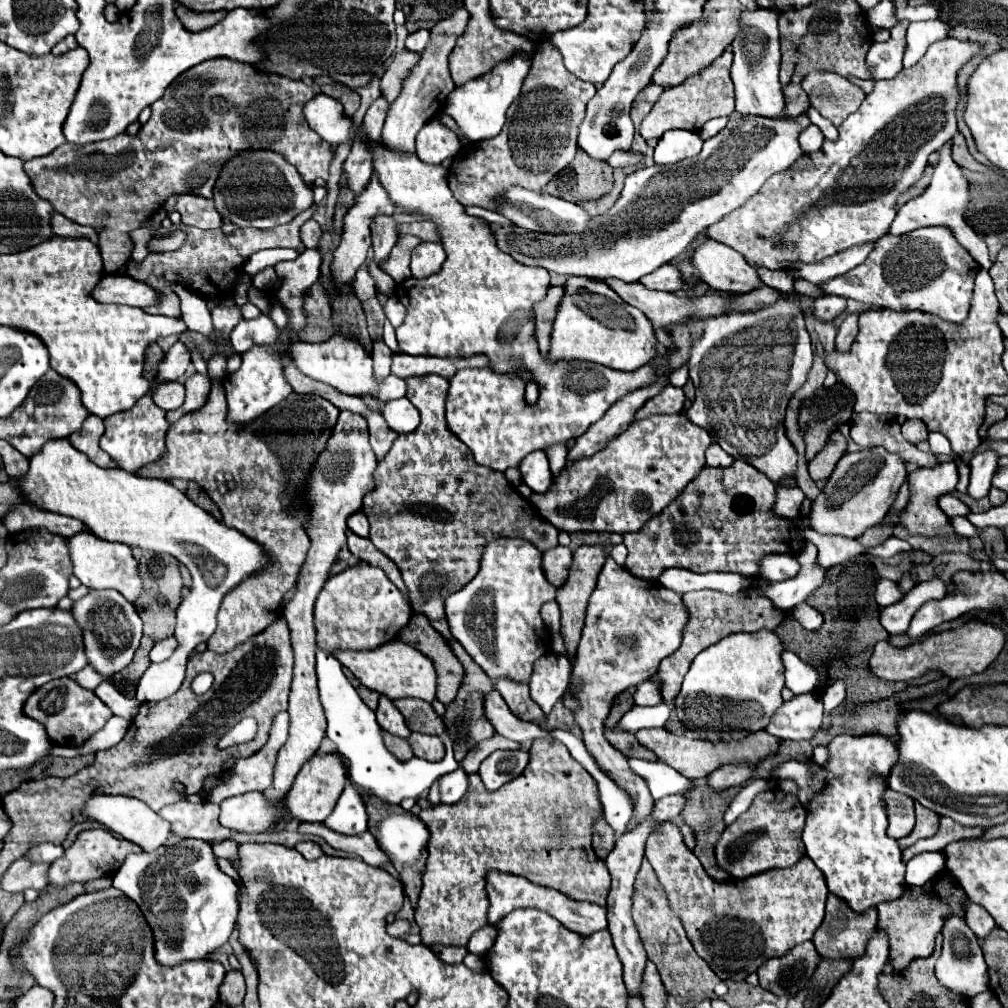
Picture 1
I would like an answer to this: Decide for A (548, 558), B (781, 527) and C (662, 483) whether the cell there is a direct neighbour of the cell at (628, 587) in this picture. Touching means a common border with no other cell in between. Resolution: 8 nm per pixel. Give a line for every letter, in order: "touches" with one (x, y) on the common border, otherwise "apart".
A: apart
B: touches (640, 577)
C: apart

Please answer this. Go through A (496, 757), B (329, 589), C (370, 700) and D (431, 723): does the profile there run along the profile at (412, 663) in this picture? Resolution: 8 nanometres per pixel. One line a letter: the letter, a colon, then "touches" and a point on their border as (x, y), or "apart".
A: apart
B: touches (364, 649)
C: touches (367, 687)
D: touches (412, 697)

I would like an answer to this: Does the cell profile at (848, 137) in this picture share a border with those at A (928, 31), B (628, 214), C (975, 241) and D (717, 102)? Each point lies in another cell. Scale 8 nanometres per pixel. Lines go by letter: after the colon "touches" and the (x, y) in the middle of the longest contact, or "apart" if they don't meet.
A: touches (924, 53)
B: touches (756, 193)
C: touches (892, 221)
D: apart

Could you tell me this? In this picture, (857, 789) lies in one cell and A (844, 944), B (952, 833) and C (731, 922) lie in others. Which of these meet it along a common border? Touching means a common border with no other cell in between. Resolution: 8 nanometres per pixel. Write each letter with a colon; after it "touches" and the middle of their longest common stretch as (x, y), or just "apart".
A: touches (848, 905)
B: touches (902, 857)
C: touches (819, 871)

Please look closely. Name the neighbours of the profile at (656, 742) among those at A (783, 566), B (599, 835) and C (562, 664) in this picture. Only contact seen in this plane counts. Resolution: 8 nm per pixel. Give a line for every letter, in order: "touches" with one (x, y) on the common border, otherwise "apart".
A: apart
B: apart
C: apart

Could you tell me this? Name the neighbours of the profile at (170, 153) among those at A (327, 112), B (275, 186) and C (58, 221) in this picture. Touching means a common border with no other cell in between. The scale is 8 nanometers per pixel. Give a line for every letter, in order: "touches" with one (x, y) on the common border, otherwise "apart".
A: touches (311, 127)
B: touches (263, 150)
C: touches (75, 221)

